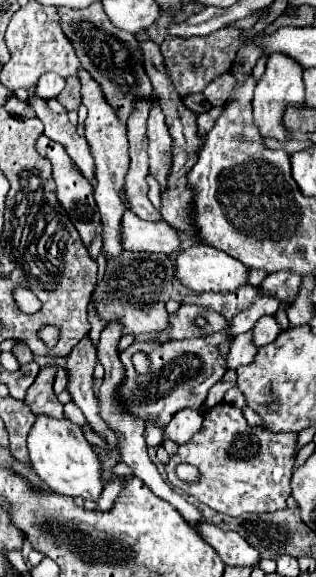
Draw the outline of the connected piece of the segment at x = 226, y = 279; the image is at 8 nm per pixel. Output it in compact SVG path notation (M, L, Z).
M192 244L188 250L180 250L174 256L174 276L176 280L186 286L194 294L202 292L234 292L236 288L246 284L248 266L240 264L236 258L208 246L208 244Z

